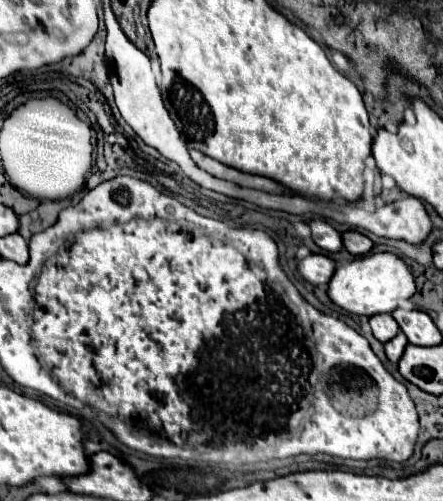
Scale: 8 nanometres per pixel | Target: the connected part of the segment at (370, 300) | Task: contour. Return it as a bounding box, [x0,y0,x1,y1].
[330,253,416,317]

